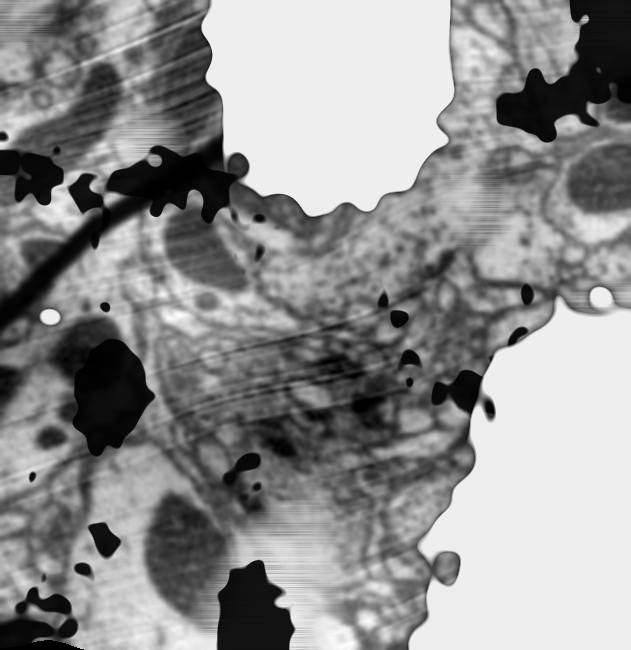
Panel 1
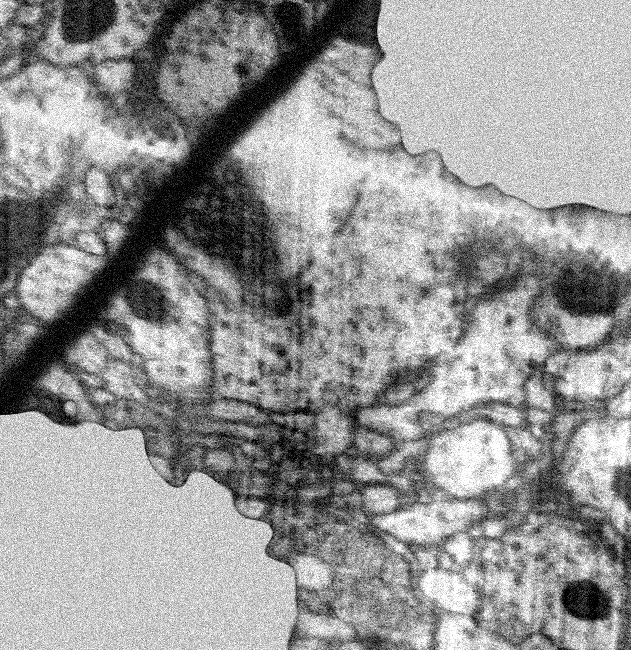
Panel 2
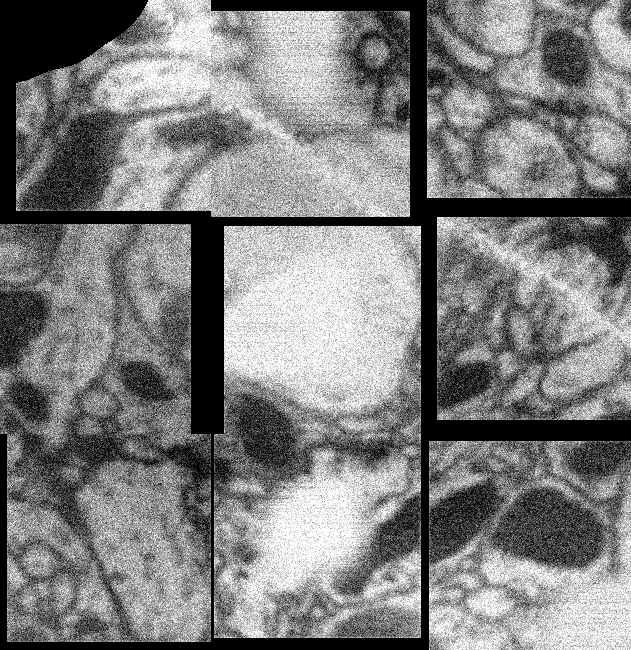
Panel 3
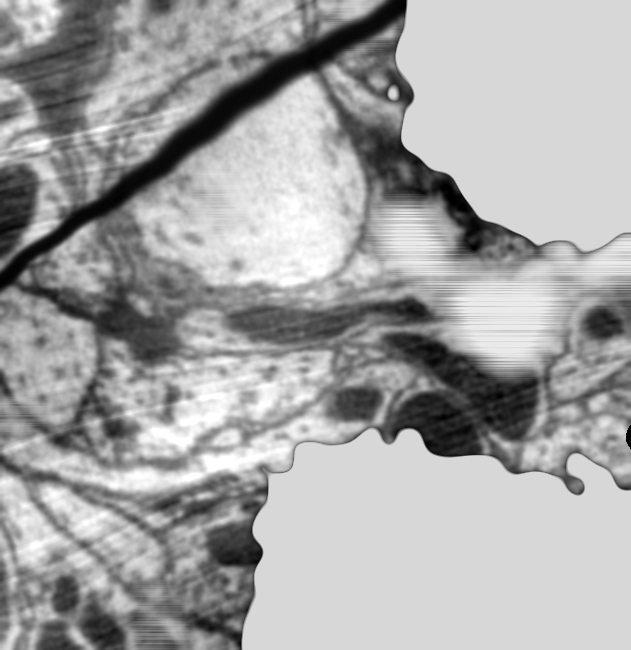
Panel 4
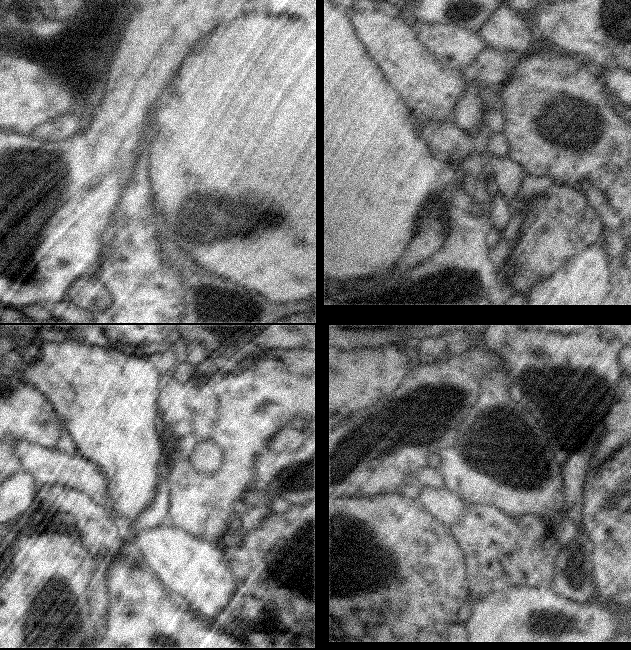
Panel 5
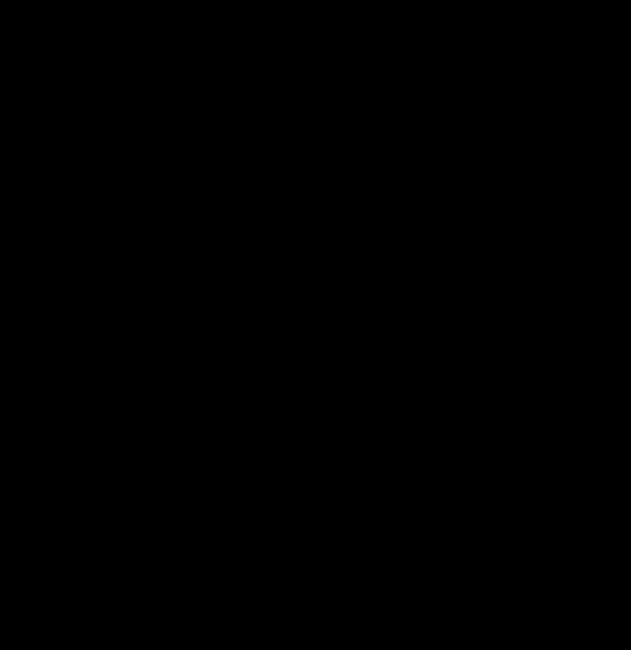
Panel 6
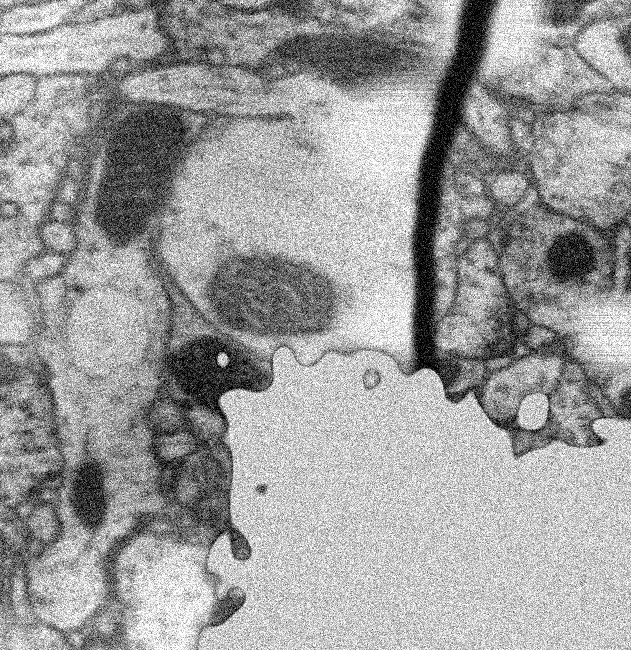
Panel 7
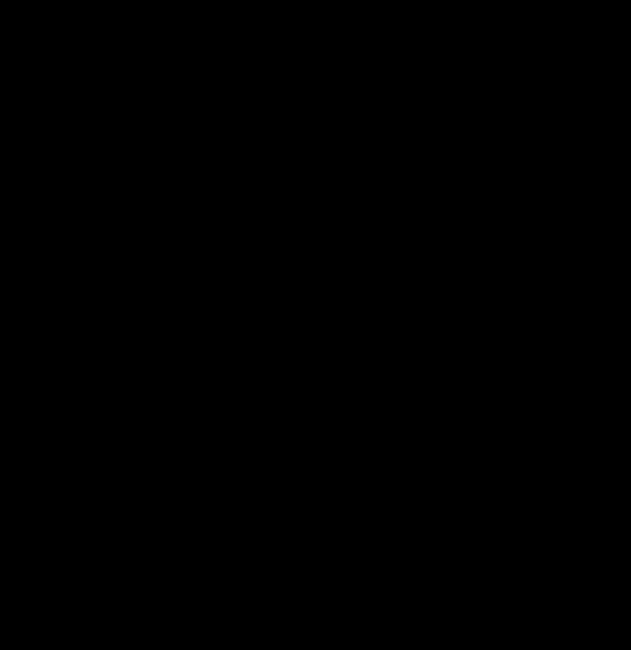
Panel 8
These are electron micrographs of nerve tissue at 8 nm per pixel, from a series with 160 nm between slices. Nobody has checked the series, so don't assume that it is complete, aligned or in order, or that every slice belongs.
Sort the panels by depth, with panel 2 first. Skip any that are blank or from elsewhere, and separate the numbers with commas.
2, 1, 7, 3, 5, 4

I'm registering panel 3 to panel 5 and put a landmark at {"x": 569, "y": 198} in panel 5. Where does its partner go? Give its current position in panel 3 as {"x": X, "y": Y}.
{"x": 571, "y": 253}

